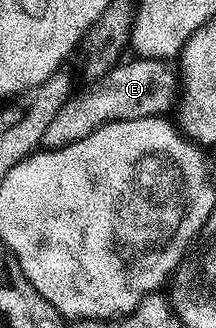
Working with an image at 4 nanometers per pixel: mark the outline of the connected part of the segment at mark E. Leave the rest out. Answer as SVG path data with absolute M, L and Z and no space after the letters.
M134 57L131 60L131 63L120 62L102 80L91 82L86 87L87 91L67 99L48 125L44 140L47 148L63 147L88 137L88 133L100 129L105 123L143 119L153 115L162 117L167 114L166 110L173 105L174 98L178 99L180 95L180 79L175 68L173 71L169 62L160 59Z

